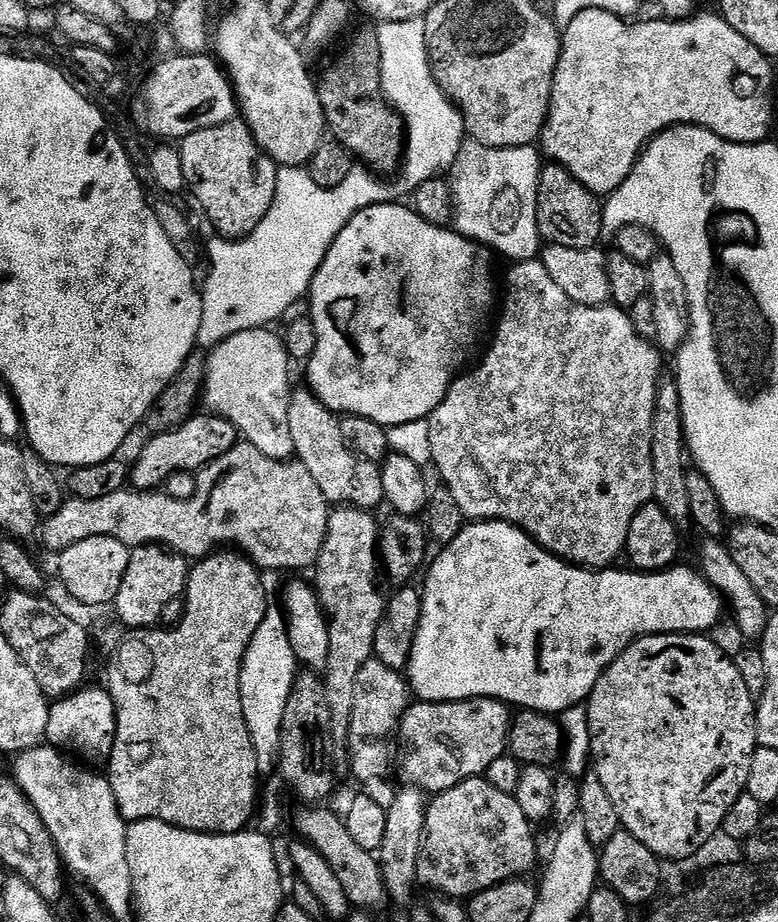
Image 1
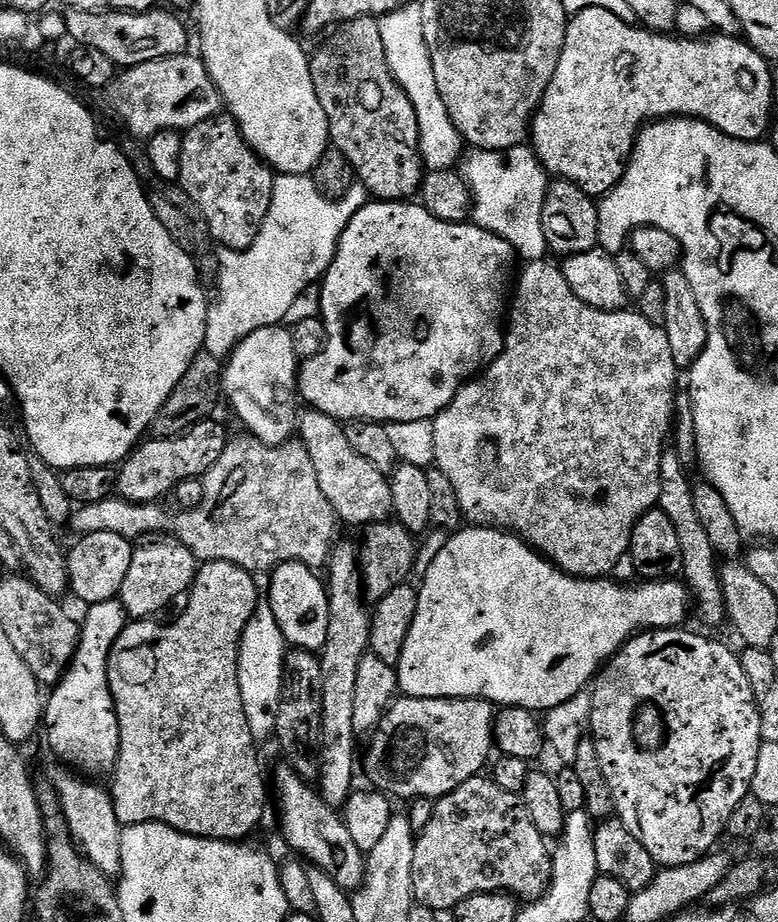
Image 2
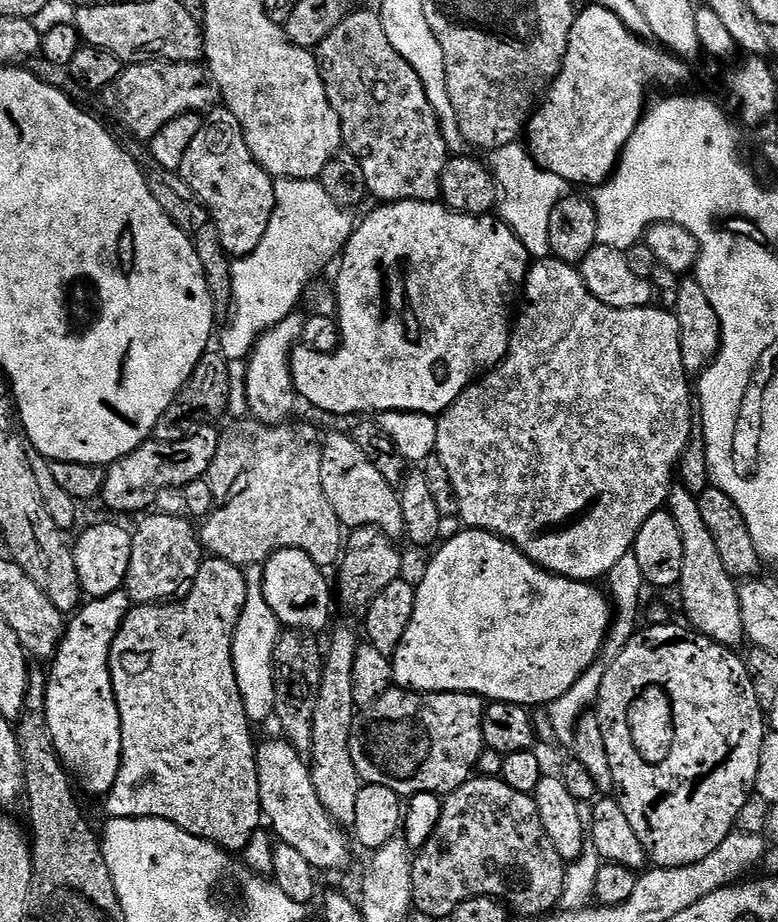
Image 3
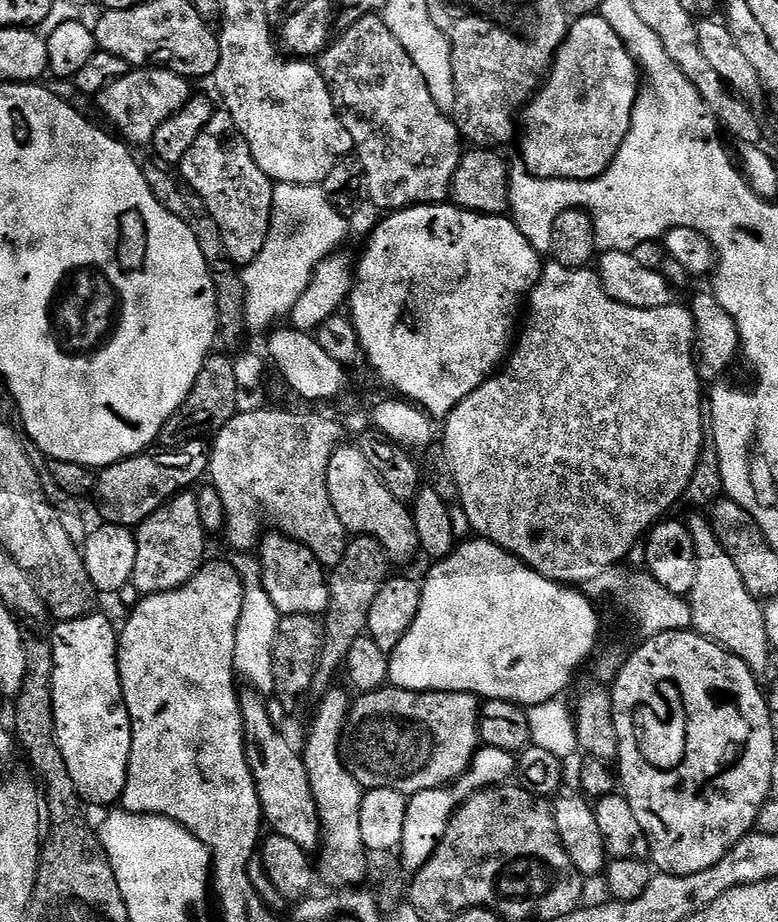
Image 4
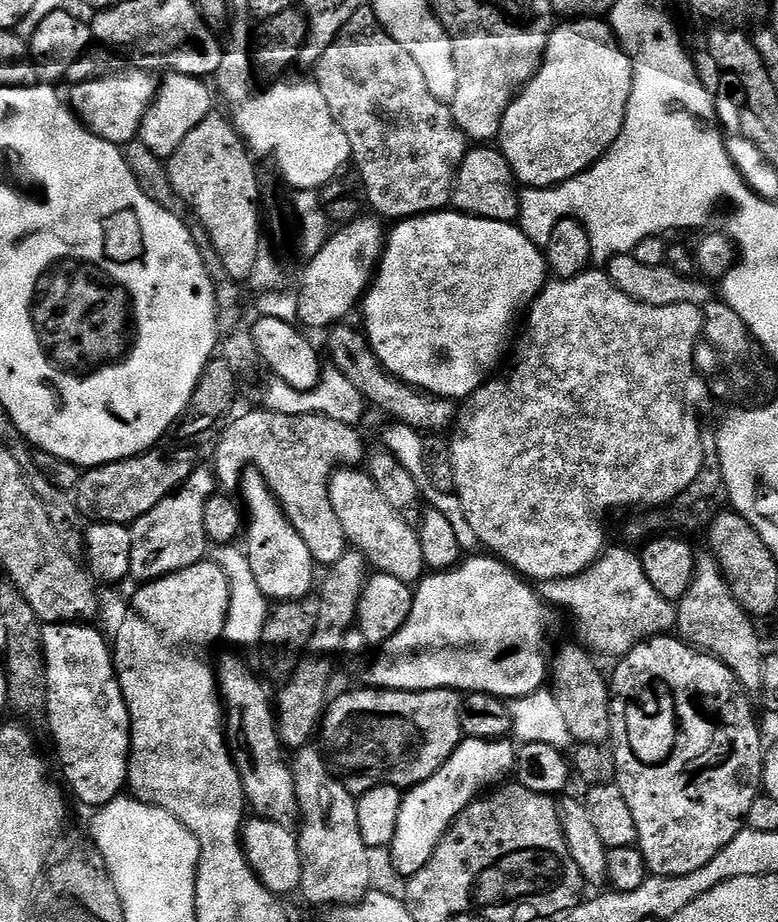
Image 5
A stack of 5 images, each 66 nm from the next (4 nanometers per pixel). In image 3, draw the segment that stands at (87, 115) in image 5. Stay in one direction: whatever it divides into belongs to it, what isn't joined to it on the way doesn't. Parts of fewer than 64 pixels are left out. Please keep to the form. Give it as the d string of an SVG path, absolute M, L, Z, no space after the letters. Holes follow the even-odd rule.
M194 63L129 64L107 87L102 97L108 103L109 114L130 135L151 142L160 133L162 126L174 122L174 118L185 116L187 112L203 113L213 103L212 96L214 100L214 88L205 69L199 63Z

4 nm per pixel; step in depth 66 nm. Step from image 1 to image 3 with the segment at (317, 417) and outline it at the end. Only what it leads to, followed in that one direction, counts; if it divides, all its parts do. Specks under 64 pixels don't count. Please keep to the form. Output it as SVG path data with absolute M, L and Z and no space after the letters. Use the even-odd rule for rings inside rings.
M332 432L323 437L320 453L322 454L322 489L326 499L334 508L345 529L374 526L388 536L400 538L404 536L402 522L402 506L400 493L382 473L370 463L370 458L358 450L358 442L354 442L351 435Z

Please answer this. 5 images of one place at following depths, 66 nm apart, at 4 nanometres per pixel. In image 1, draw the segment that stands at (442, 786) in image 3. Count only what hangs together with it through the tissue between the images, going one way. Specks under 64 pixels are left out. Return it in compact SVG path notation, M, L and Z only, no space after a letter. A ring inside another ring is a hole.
M478 696L475 700L451 700L445 704L409 703L398 729L400 748L404 751L398 756L399 783L419 788L425 794L439 794L458 786L464 780L484 776L490 762L495 762L499 756L508 752L508 732L511 730L513 717L509 705L502 700L489 700L487 696Z

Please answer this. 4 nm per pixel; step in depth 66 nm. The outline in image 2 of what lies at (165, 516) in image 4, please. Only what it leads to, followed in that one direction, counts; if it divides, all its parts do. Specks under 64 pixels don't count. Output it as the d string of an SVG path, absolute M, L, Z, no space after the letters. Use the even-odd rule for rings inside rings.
M153 534L143 537L133 547L130 570L122 582L118 599L128 611L132 620L147 620L155 617L155 612L163 610L167 604L183 597L196 580L198 561L181 540L171 534Z

